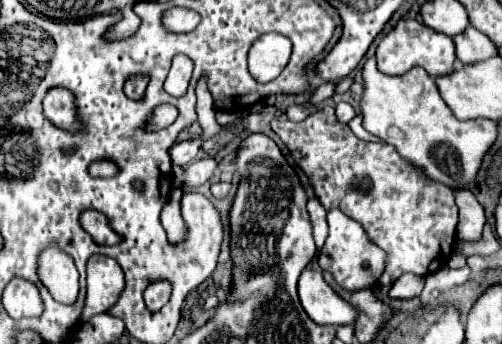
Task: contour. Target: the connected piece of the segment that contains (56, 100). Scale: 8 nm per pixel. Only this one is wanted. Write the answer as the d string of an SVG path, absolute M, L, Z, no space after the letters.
M53 87L43 99L43 111L49 121L65 131L81 131L83 125L77 121L75 95L65 87Z

